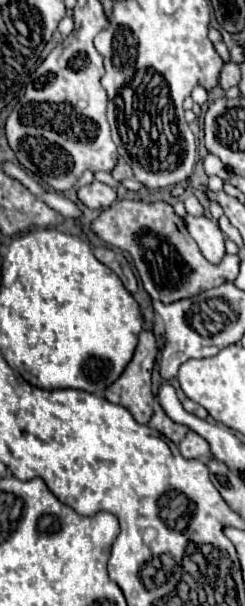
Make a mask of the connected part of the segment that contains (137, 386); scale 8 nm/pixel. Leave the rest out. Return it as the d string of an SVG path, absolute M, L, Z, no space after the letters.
M152 329L142 331L140 337L138 337L138 347L136 347L134 351L132 361L126 365L124 373L122 373L110 387L106 387L106 391L104 391L104 397L106 397L110 403L116 403L116 405L126 407L138 423L148 423L148 421L150 421L150 415L152 415L154 395L152 395L150 375L152 375L152 367L154 367L156 355L158 355L158 351L160 351L160 345L162 345L162 343L160 343L160 339L156 337L156 333L154 333Z

